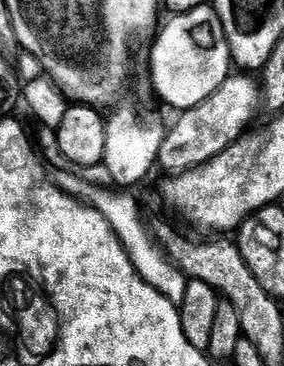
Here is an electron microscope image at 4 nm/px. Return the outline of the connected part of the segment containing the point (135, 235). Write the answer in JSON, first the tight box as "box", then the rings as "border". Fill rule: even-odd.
{"box":[48,164,190,307],"border":[[[62,164],[54,167],[51,165],[48,173],[51,180],[60,188],[60,192],[64,192],[68,196],[72,196],[72,200],[100,212],[108,220],[113,231],[116,232],[121,246],[128,252],[129,259],[132,260],[138,275],[146,283],[151,284],[152,288],[156,288],[165,298],[171,300],[174,306],[181,307],[190,280],[177,265],[165,256],[163,249],[157,243],[153,244],[144,224],[140,206],[137,200],[130,195],[133,193],[89,183],[88,180],[82,180],[74,171],[66,170],[65,165]]]}

